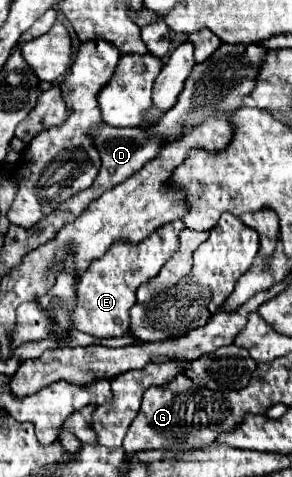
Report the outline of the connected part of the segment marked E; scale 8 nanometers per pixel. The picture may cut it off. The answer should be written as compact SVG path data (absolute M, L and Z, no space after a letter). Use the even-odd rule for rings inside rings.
M173 220L161 226L159 230L155 230L149 238L141 240L139 244L117 240L101 258L93 260L89 268L81 274L81 280L77 286L79 302L73 312L75 328L97 338L123 336L125 326L129 326L129 308L137 302L135 298L137 288L149 282L161 270L167 258L173 256L173 252L179 246L177 236L183 228L185 228L183 220Z

